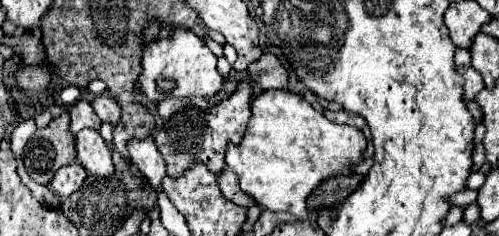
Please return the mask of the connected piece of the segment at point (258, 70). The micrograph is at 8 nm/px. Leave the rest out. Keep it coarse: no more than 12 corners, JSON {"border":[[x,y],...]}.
{"border":[[271,53],[247,67],[261,89],[285,89],[287,71]]}

